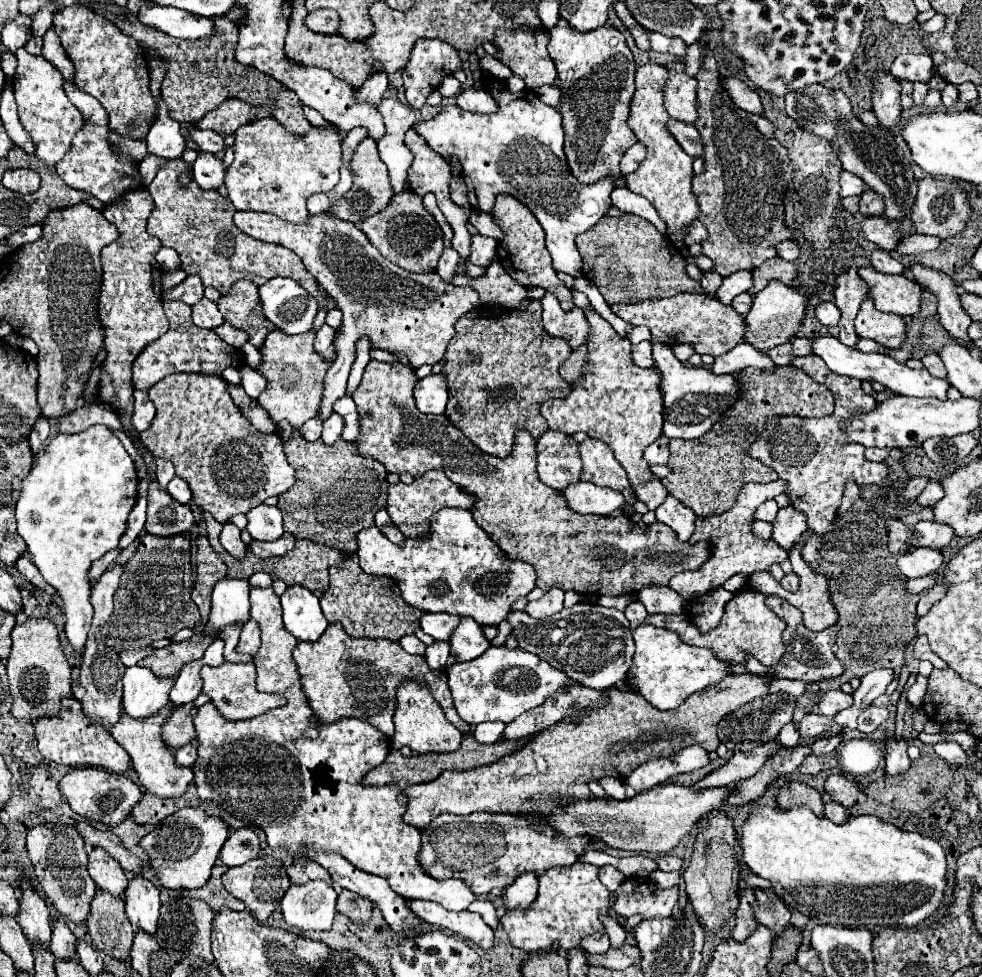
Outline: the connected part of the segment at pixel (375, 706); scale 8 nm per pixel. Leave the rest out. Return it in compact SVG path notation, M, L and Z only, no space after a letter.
M330 623L318 641L300 641L292 651L292 657L296 661L302 689L310 701L310 707L322 723L332 723L340 717L358 717L374 725L386 737L392 737L392 715L396 711L394 691L402 681L418 679L428 683L432 695L442 705L446 719L462 733L470 733L470 725L464 725L464 721L460 721L452 705L446 671L430 669L424 655L410 655L398 643L392 643L388 639L354 639L342 629L340 623Z

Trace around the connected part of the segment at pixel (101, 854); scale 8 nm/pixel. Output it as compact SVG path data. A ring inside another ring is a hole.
M102 847L90 849L88 873L100 889L104 889L116 897L120 897L128 885L128 877L122 871L120 863L116 863L116 859L112 855L108 855Z

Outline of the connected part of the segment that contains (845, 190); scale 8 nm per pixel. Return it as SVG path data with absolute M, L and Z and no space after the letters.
M842 171L840 173L840 197L850 197L850 195L862 195L866 191L866 185L852 173Z

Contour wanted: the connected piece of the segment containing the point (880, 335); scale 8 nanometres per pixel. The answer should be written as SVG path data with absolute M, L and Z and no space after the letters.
M864 299L860 303L860 311L854 319L854 329L858 337L874 339L876 343L894 349L900 347L902 341L906 339L906 323L902 317L892 315L892 313L882 313L878 311L872 301Z

